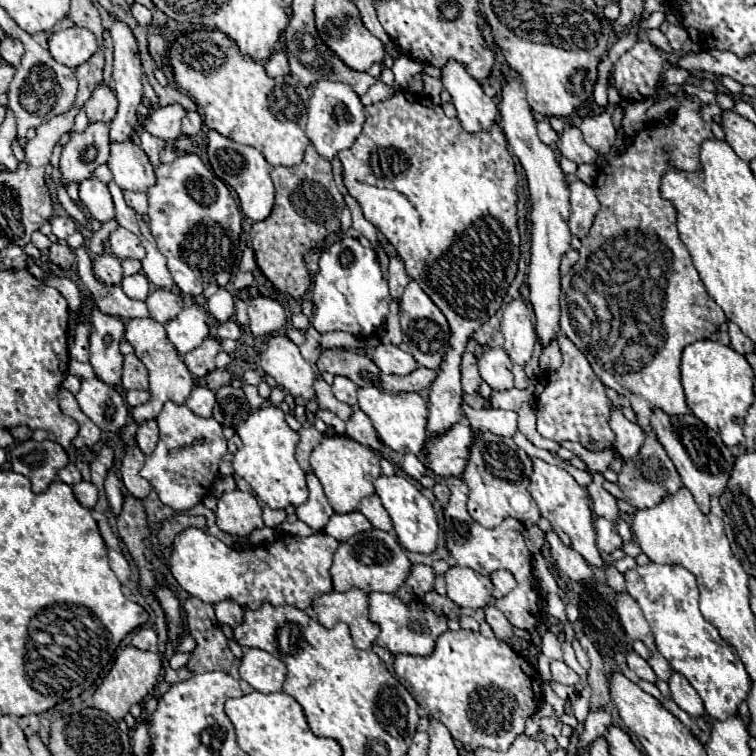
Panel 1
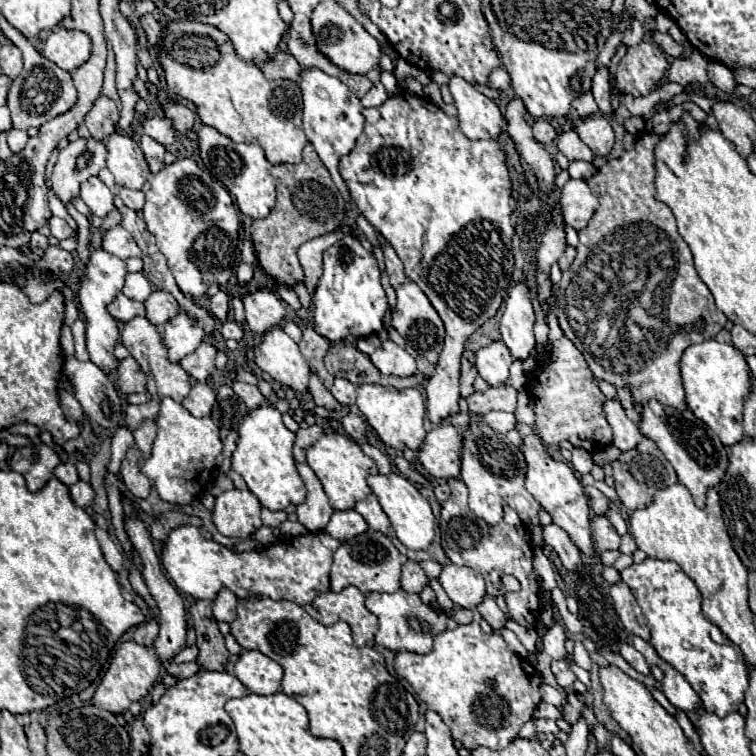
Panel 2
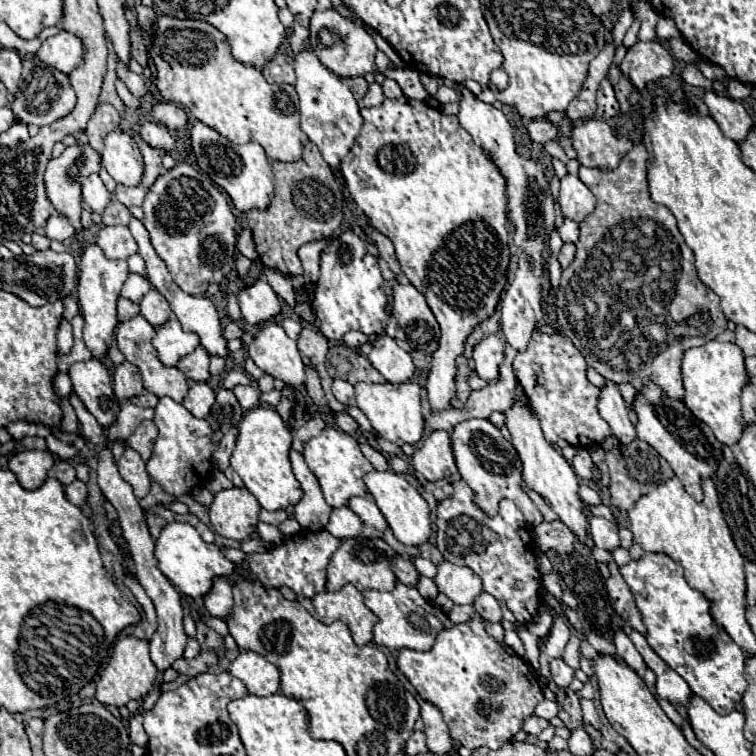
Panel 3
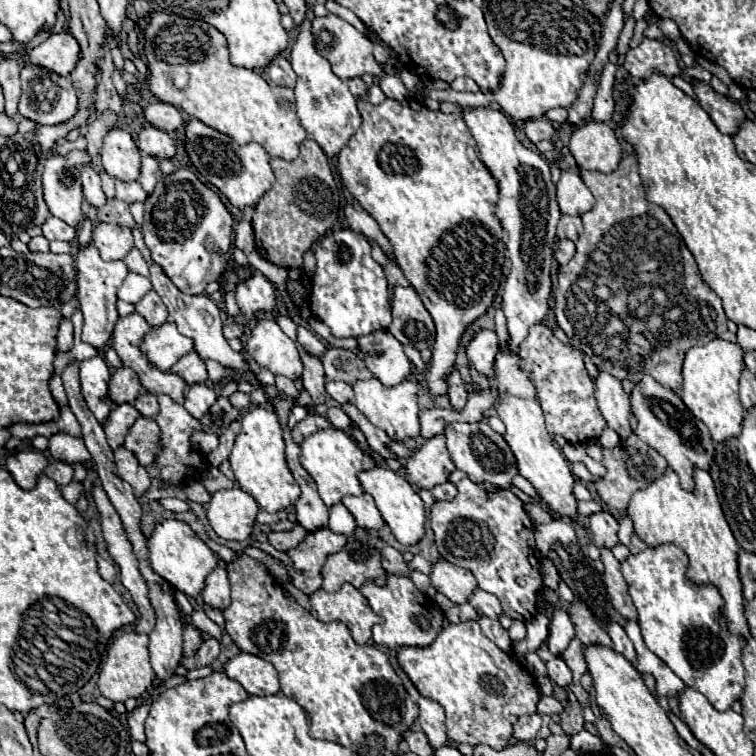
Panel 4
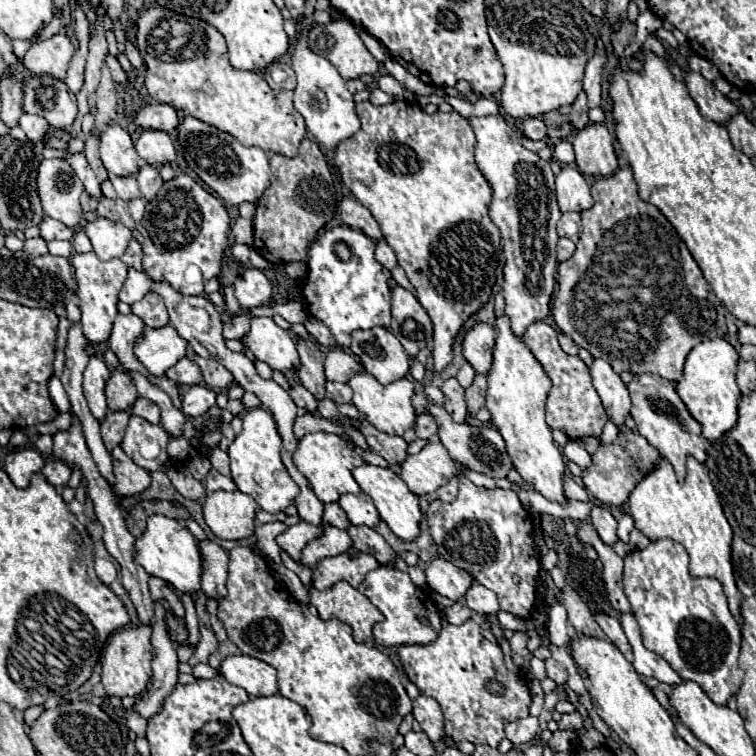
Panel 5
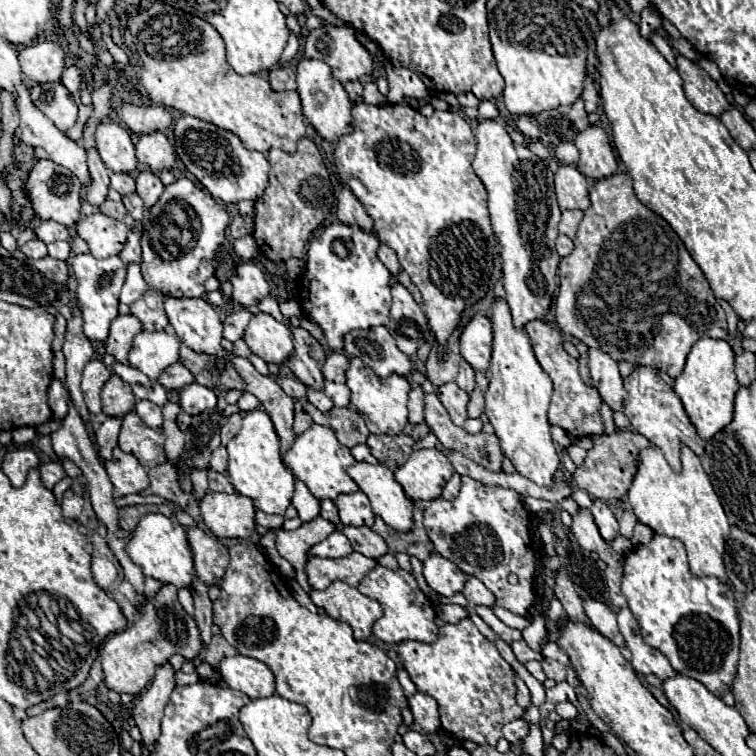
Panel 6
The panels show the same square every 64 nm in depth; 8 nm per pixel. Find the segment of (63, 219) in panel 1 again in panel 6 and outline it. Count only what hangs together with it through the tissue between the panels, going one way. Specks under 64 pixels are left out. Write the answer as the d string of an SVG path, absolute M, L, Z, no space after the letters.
M46 220L46 222L36 224L36 238L50 244L54 240L70 240L70 232L66 226L56 224L54 220Z

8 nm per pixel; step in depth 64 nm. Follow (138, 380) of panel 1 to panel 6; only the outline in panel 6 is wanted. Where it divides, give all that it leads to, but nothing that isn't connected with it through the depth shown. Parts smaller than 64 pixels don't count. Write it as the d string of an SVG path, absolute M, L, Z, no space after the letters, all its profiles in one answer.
M112 376L102 388L102 412L112 418L122 418L132 406L132 390L118 376Z

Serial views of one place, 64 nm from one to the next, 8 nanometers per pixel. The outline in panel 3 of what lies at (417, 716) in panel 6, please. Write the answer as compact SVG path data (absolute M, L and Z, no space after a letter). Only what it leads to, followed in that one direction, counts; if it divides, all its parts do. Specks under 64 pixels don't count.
M422 700L420 702L420 716L424 722L424 734L428 738L428 748L434 754L444 754L452 750L452 738L448 734L448 726L442 720L442 712L438 706Z

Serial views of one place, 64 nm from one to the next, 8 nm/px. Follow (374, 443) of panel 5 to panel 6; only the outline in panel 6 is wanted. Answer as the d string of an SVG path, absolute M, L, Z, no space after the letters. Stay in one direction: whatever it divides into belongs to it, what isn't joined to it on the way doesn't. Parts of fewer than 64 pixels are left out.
M418 424L418 426L412 426L412 434L398 434L398 436L370 434L366 444L368 444L372 456L380 464L388 466L390 470L396 470L410 458L414 442L418 438L424 438L428 432L430 432L430 428L426 424Z

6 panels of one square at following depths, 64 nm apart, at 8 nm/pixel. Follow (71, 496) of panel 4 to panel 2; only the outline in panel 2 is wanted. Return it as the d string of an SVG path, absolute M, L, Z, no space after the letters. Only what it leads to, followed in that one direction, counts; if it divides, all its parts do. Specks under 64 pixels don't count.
M78 480L76 484L70 486L70 496L72 496L72 500L74 500L76 506L88 508L92 504L92 500L94 500L94 490L92 490L90 484Z

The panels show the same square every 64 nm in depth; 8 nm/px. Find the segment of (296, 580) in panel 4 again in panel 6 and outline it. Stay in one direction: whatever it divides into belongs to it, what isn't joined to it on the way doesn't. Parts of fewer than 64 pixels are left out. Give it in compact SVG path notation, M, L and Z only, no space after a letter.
M336 530L326 540L318 542L316 546L312 546L308 554L322 556L322 558L342 558L342 556L352 554L352 546L350 546L348 538L340 530Z

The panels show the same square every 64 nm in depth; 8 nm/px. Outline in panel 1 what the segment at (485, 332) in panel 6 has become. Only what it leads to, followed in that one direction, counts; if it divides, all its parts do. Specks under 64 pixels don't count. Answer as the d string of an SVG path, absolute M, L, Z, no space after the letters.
M502 346L488 348L478 356L480 376L492 390L508 390L514 386L510 368L512 368L512 360Z

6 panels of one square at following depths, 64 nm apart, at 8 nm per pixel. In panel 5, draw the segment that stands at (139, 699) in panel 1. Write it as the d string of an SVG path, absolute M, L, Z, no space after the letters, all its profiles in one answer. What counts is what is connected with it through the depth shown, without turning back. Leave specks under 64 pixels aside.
M138 624L130 630L114 632L104 648L102 658L102 686L106 688L108 696L138 696L142 694L152 678L150 662L154 658L154 646L150 642L152 636L152 624Z

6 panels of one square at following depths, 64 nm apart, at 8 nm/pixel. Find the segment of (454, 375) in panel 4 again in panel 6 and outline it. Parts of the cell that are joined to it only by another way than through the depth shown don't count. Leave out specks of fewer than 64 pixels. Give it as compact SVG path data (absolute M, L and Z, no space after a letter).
M448 382L448 384L440 386L440 388L436 390L436 394L438 394L442 406L448 410L452 422L454 422L456 426L462 426L464 420L468 418L468 416L466 416L466 406L468 406L468 402L470 402L470 396L468 396L464 390L460 390L460 388L456 386L456 382Z

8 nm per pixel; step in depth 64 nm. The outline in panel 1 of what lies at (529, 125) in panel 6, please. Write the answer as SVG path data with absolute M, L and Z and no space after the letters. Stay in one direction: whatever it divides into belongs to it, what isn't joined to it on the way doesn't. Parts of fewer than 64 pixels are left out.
M540 120L540 122L538 122L538 136L540 136L540 140L542 140L544 144L548 144L548 146L554 146L554 144L558 142L558 134L554 132L554 128L552 128L546 120Z

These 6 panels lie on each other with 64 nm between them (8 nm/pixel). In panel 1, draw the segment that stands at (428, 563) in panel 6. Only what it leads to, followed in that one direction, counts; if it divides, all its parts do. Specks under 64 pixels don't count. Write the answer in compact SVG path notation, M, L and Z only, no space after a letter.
M452 566L446 574L446 590L448 598L460 608L478 610L484 604L492 602L492 582L486 576L480 576L472 568Z

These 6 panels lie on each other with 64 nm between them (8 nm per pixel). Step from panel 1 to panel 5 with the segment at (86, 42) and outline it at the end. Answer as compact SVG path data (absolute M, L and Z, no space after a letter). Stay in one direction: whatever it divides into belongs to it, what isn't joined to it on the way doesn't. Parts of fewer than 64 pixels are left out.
M56 34L44 42L36 42L22 58L24 68L32 76L52 76L64 80L74 46L66 34Z

